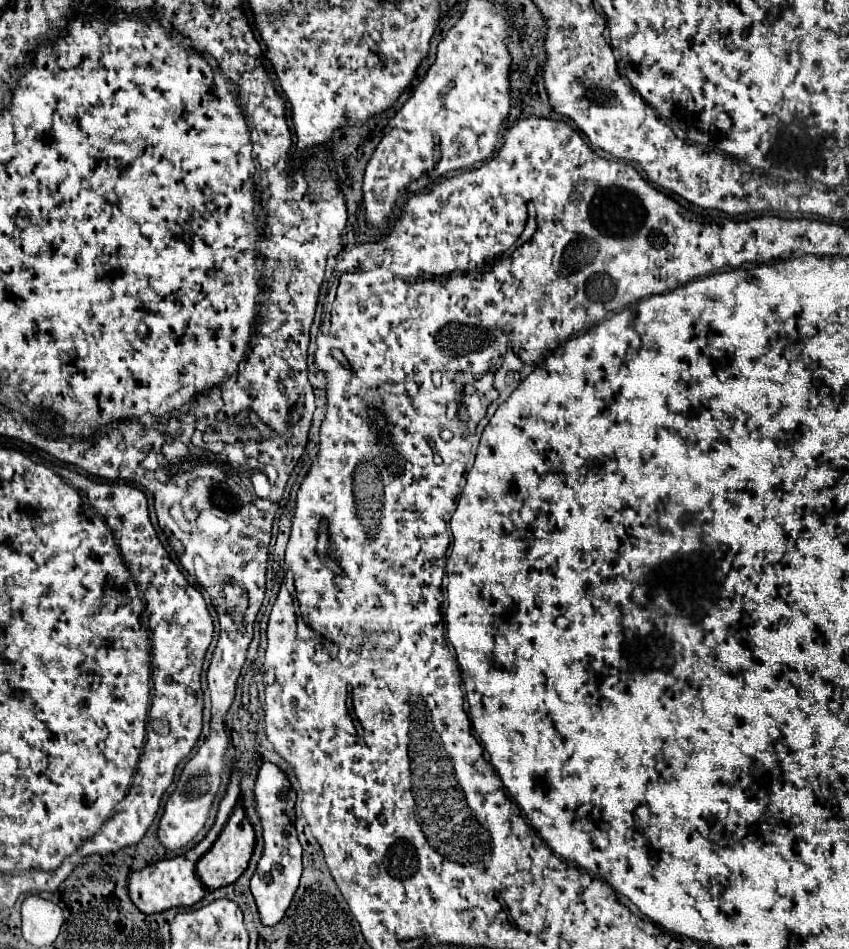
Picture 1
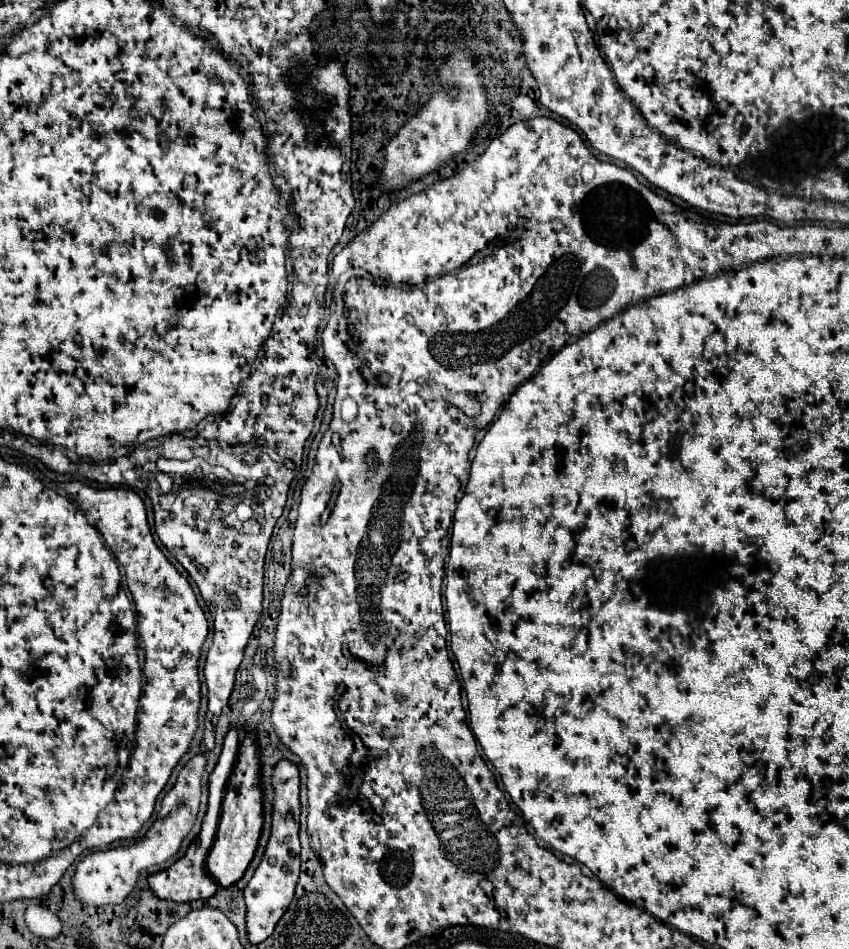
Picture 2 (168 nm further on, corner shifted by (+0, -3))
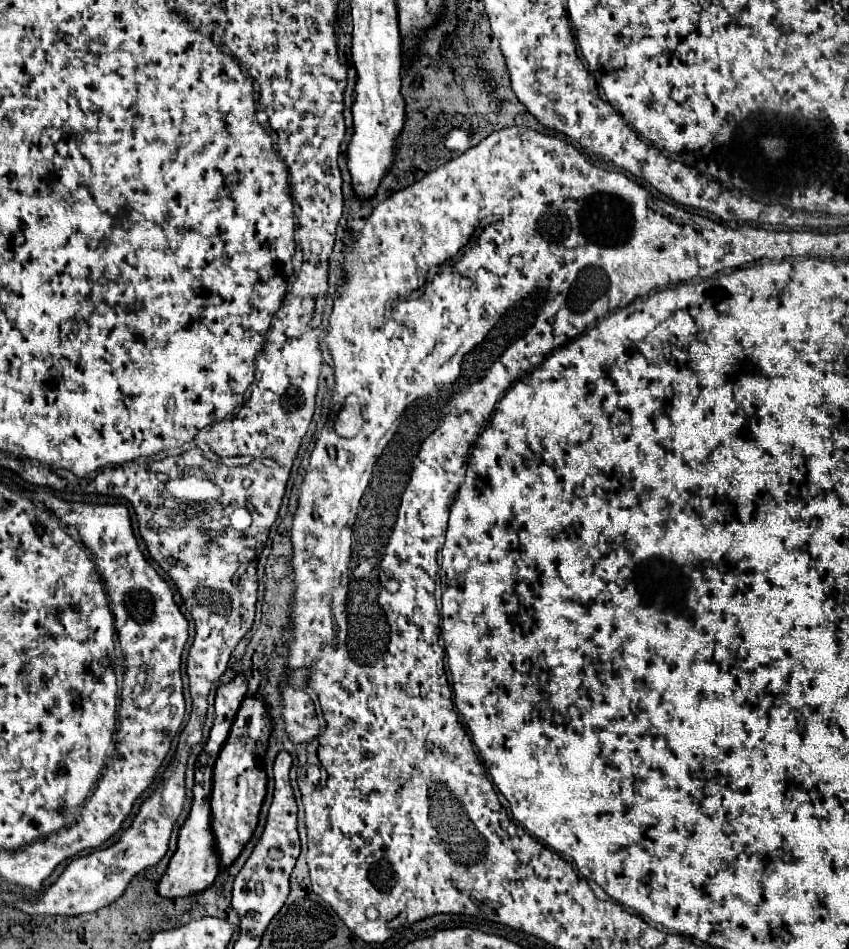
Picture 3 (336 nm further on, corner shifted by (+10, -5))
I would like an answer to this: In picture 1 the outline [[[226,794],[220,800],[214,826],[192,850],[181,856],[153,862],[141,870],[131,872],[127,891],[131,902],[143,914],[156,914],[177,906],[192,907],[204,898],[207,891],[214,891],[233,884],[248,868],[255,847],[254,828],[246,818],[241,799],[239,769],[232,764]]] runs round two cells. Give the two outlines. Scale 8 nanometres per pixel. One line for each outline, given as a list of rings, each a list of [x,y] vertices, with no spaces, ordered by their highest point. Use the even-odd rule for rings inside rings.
[[[232,764],[231,769],[230,782],[228,783],[228,788],[226,788],[226,794],[223,795],[219,802],[220,806],[218,806],[214,826],[210,828],[203,840],[196,844],[192,850],[185,852],[181,856],[153,862],[149,866],[129,874],[127,891],[129,891],[131,902],[134,902],[135,906],[143,914],[156,914],[177,906],[192,907],[204,898],[207,888],[204,887],[204,884],[197,876],[196,864],[210,850],[210,847],[214,844],[220,832],[222,832],[226,821],[228,821],[228,817],[232,814],[232,809],[241,799],[239,769],[236,767],[236,764]]]
[[[239,800],[210,850],[196,864],[197,876],[204,884],[204,887],[207,888],[207,891],[214,891],[228,886],[228,884],[233,884],[238,878],[241,878],[242,873],[248,868],[252,853],[254,853],[254,844],[255,833],[253,825],[246,818],[245,806]]]

